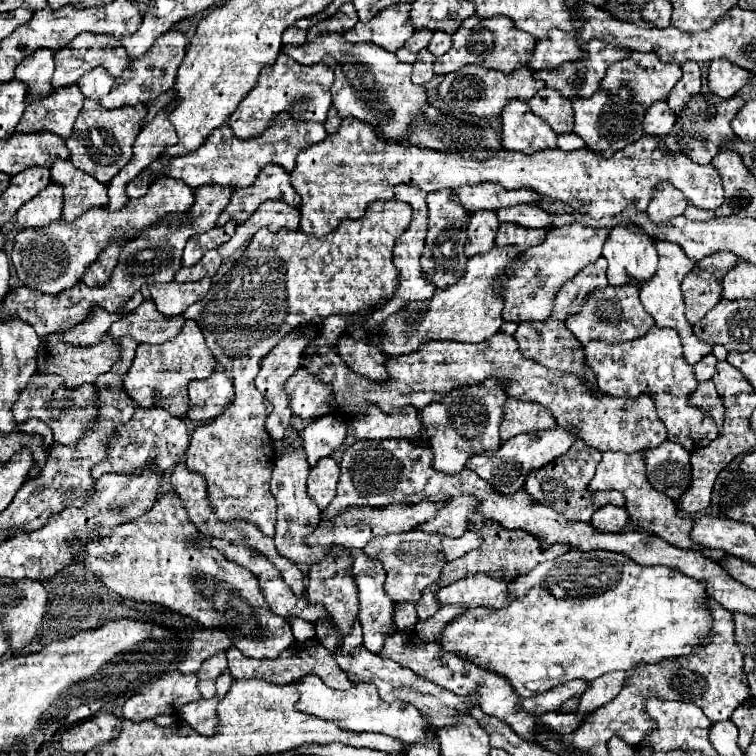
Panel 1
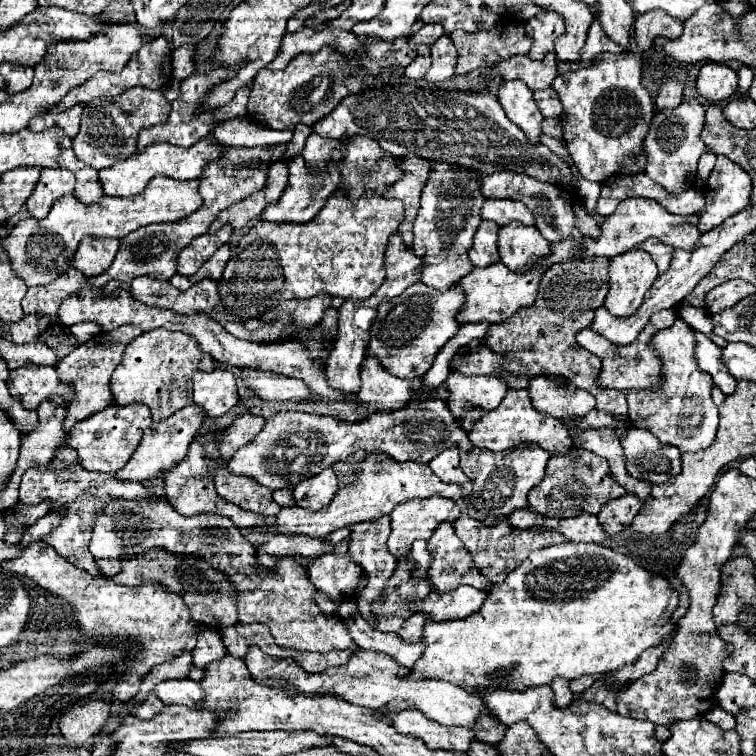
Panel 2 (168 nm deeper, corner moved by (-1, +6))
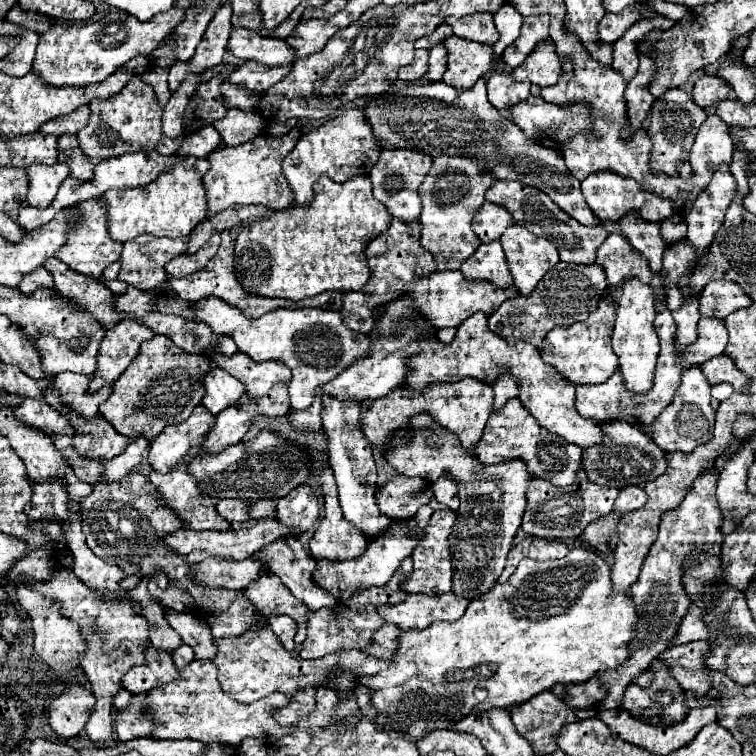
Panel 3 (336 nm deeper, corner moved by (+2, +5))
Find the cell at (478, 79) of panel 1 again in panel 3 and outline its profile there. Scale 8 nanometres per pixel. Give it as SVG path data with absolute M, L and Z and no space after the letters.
M549 39L537 45L537 53L533 53L533 57L527 57L517 69L513 69L511 77L529 81L539 87L549 87L557 83L559 71L561 71L561 63L555 53L555 45Z

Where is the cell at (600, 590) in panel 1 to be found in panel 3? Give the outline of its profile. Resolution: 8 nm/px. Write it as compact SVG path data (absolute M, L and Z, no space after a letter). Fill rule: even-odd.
M573 547L563 559L547 559L547 561L535 561L535 559L523 559L521 563L519 563L519 567L515 569L515 573L509 577L509 581L507 583L503 583L503 585L495 585L491 591L487 591L485 595L481 595L479 599L473 599L471 603L469 603L469 609L465 611L465 615L461 617L461 619L457 619L455 623L445 623L445 621L435 621L433 625L429 625L429 629L413 629L413 631L405 631L405 633L401 633L401 637L399 637L399 651L395 653L395 657L393 657L393 665L389 665L387 669L383 669L383 671L379 671L377 675L371 675L371 677L361 677L361 685L365 685L365 687L371 687L373 691L375 691L375 695L373 695L373 707L377 707L377 709L381 709L381 713L385 713L385 721L389 721L389 725L393 725L393 731L403 731L403 733L409 733L411 737L419 737L421 733L425 733L425 731L429 731L429 729L445 729L445 727L449 727L449 721L457 721L457 717L465 717L467 713L473 713L473 711L487 711L487 709L493 709L493 707L501 707L501 709L507 709L507 707L511 707L511 705L521 705L521 703L525 703L527 699L531 699L533 695L537 695L537 693L541 693L541 691L547 691L547 689L551 689L555 683L563 683L563 685L571 685L571 683L585 683L585 681L589 681L597 671L605 671L605 669L615 669L615 667L619 667L619 665L623 665L627 659L629 659L629 643L633 641L633 637L635 637L635 625L637 625L637 621L639 621L639 615L637 615L637 609L635 609L635 605L633 605L633 599L631 599L631 595L627 595L627 593L615 593L613 591L613 581L611 581L611 569L609 569L609 565L601 559L601 557L597 557L593 551L589 551L589 549L583 549L583 547ZM421 683L425 683L427 687L429 687L429 691L431 693L417 693L417 687L421 685ZM403 691L415 691L417 693L417 697L401 697L401 693Z

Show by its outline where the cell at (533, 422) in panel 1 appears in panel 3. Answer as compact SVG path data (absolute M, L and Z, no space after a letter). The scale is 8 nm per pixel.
M517 397L509 399L499 411L491 413L481 439L473 447L473 453L477 455L481 463L487 463L487 465L521 457L523 461L527 461L533 477L541 477L563 487L573 483L575 471L581 465L581 449L577 449L577 445L573 443L567 443L565 439L559 439L547 429L541 429L541 425L533 421L533 415L521 405Z

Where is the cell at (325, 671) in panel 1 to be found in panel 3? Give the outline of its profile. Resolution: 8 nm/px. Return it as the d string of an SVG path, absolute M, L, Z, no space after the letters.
M399 569L391 581L387 581L383 587L375 587L375 589L363 589L361 593L357 593L357 597L351 597L349 601L345 601L341 605L341 617L331 617L333 613L329 613L329 609L319 609L317 613L311 613L309 621L307 621L307 639L301 645L299 657L301 659L319 659L337 651L351 651L351 649L365 649L371 643L373 633L385 625L385 619L379 615L377 607L385 605L395 605L399 603L399 599L405 599L409 593L403 591L399 585L409 577L409 571Z

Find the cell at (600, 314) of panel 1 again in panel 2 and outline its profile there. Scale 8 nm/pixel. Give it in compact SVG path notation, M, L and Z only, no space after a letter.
M662 310L662 312L652 314L650 316L650 322L646 324L646 330L640 332L640 336L636 338L636 342L630 344L630 346L622 346L622 348L610 344L604 336L592 332L590 328L584 328L576 336L578 344L602 360L602 370L600 370L600 376L598 376L598 382L596 384L600 388L612 388L612 390L620 390L620 392L656 388L660 384L660 378L662 378L662 360L656 354L656 350L652 348L652 342L650 340L652 340L652 336L658 330L670 328L674 324L674 320L676 320L676 312L674 310Z

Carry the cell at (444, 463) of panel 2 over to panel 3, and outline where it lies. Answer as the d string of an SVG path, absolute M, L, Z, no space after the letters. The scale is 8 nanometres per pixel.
M439 477L435 483L433 483L433 493L435 493L435 499L443 505L447 505L451 511L457 513L459 509L459 495L457 495L457 481L453 477Z

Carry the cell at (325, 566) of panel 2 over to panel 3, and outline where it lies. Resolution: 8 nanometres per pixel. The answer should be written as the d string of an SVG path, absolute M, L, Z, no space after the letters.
M325 467L319 483L325 493L325 517L309 541L311 557L327 561L347 561L359 557L365 551L367 539L361 537L357 529L349 529L349 523L343 519L337 485L329 467Z

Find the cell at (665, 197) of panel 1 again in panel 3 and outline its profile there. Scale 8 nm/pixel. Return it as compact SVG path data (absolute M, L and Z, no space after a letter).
M669 89L663 97L653 103L651 125L647 135L653 143L651 151L651 169L653 173L667 173L669 177L679 177L679 165L689 163L689 151L695 141L695 133L701 123L707 119L707 113L681 89Z

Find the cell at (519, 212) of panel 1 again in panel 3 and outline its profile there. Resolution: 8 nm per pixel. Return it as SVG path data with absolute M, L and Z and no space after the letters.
M485 201L473 219L473 231L483 243L489 243L493 239L499 239L501 233L511 223L513 223L513 215L505 207Z

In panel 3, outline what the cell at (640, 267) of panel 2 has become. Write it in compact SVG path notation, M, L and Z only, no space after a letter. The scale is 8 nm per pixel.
M627 277L619 285L611 285L607 289L609 301L617 307L617 319L613 329L613 351L619 355L619 371L623 373L625 385L635 393L647 393L653 385L653 369L659 355L659 339L653 331L655 311L655 295L649 285L645 285L637 277Z

